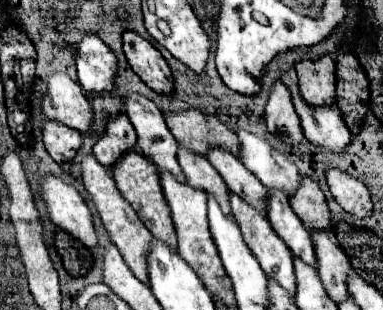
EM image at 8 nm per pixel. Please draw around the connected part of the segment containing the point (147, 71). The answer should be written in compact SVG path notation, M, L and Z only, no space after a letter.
M123 32L123 50L133 72L155 92L171 92L171 70L159 50L137 32Z

